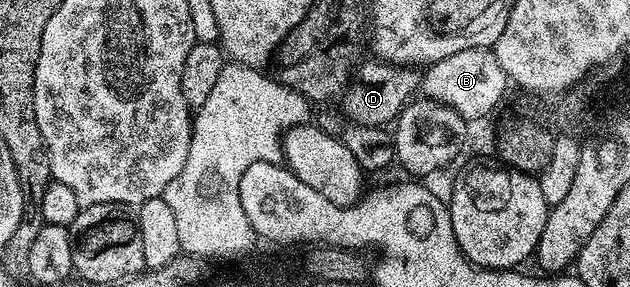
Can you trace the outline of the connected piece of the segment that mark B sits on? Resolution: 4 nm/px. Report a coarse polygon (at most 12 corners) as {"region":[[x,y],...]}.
{"region":[[464,49],[432,63],[424,97],[466,120],[500,104],[508,78],[496,53]]}

